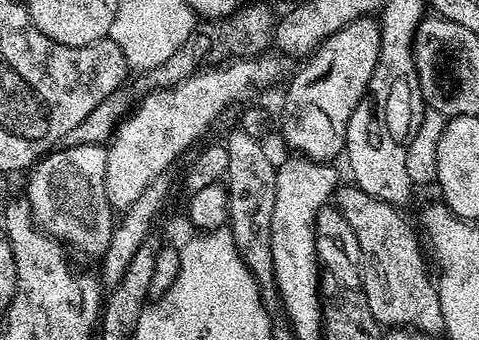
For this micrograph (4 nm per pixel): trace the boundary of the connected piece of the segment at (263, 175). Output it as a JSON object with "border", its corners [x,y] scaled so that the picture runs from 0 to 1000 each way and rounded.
{"border":[[[497,374],[484,376],[482,394],[470,406],[474,432],[474,644],[482,676],[482,700],[520,797],[541,835],[541,865],[549,900],[559,921],[585,918],[582,856],[574,844],[570,797],[570,750],[566,738],[566,647],[570,644],[570,585],[578,585],[578,515],[547,444],[547,415],[528,409],[528,397],[511,397]]]}

